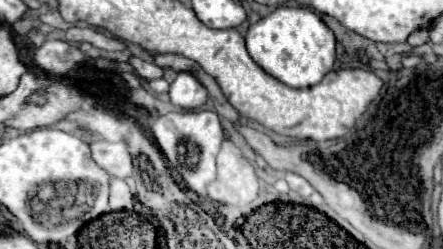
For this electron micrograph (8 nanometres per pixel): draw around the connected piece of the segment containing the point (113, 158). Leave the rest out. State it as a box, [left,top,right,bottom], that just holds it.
[91,141,133,179]

